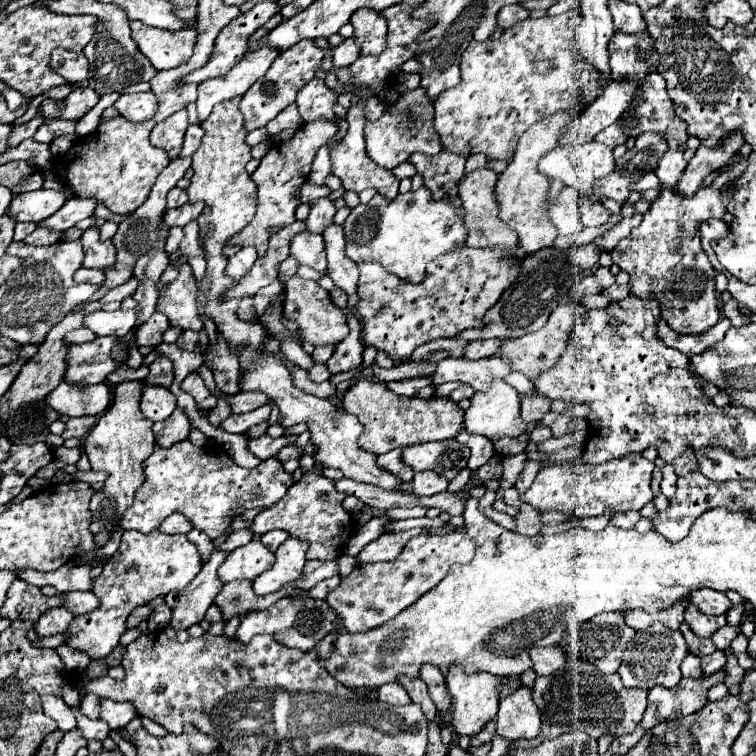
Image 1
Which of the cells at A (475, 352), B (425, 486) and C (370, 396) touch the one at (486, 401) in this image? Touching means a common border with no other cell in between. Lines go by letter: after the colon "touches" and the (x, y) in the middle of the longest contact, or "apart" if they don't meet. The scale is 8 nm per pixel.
A: apart
B: apart
C: touches (463, 419)

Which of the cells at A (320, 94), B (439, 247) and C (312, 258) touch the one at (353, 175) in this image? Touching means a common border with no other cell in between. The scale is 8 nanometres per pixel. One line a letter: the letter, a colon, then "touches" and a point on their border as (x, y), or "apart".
A: touches (346, 131)
B: touches (386, 197)
C: apart

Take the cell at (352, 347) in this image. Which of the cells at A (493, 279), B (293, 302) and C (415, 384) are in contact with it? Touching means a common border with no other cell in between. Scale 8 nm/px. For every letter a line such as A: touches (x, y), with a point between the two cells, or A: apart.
A: touches (361, 329)
B: touches (348, 328)
C: apart

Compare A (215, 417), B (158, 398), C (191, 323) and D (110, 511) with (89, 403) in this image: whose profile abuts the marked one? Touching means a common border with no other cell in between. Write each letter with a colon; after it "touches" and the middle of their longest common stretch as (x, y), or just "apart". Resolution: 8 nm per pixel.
A: apart
B: apart
C: apart
D: touches (110, 403)

